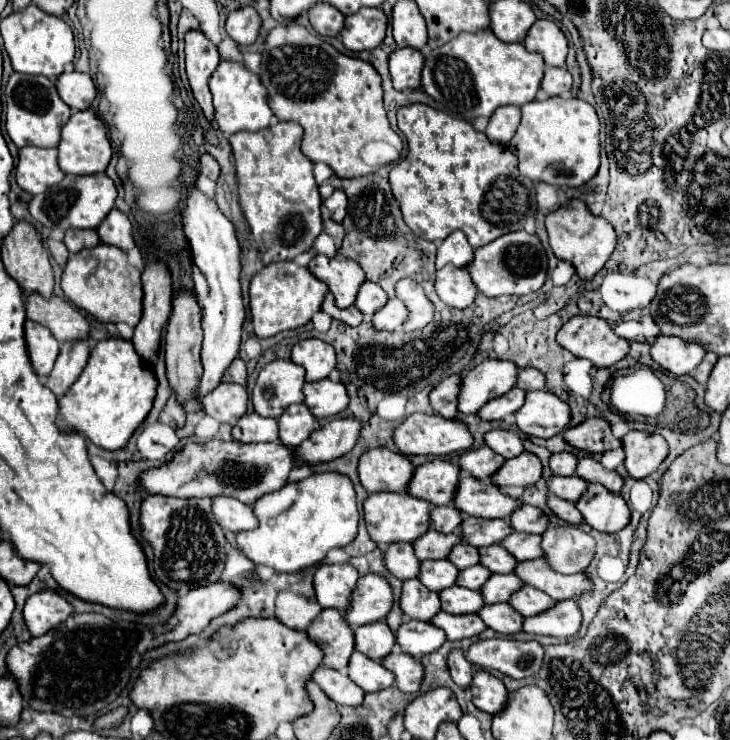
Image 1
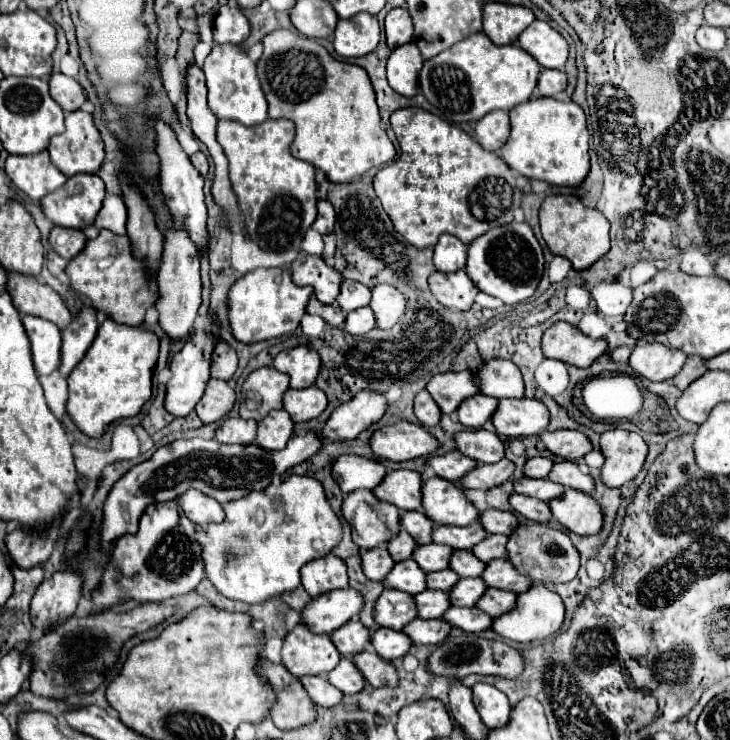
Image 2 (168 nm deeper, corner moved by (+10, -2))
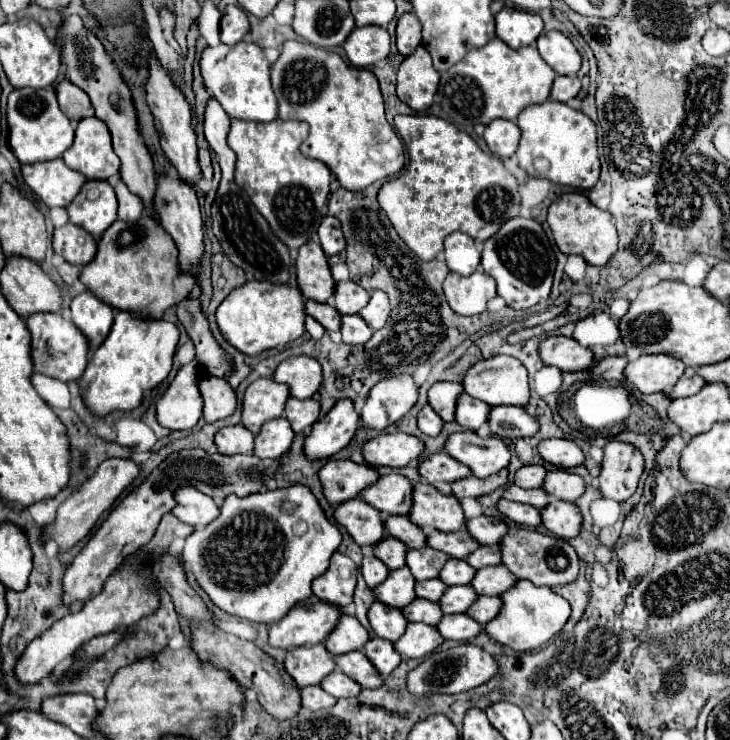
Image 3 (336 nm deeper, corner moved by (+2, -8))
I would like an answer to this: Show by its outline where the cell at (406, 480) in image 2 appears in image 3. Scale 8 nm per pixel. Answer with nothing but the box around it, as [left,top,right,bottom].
[360,474,414,514]

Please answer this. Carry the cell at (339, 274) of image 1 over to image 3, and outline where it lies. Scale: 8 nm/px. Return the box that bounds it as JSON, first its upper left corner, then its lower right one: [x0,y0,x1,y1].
[298,240,336,302]

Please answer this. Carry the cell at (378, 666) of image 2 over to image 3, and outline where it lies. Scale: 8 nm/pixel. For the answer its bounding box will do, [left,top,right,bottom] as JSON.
[334,650,384,688]

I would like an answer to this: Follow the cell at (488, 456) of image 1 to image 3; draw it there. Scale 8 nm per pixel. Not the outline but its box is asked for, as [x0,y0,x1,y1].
[420,452,472,484]

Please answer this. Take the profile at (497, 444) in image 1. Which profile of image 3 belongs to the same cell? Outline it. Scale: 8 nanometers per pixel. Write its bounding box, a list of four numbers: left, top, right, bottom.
[446,430,510,478]

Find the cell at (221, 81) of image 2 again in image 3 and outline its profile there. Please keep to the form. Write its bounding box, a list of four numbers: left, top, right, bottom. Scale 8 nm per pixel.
[200,42,278,122]

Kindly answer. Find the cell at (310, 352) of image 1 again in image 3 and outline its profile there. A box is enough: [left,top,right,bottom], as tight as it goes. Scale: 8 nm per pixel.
[274,356,322,398]

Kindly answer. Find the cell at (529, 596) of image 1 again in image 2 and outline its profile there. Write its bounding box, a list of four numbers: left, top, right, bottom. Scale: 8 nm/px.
[476,588,516,618]

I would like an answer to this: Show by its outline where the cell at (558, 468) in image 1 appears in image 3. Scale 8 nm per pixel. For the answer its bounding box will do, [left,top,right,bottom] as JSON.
[514,466,546,488]

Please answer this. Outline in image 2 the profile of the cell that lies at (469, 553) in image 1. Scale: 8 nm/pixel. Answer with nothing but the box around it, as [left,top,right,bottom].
[412,542,452,574]

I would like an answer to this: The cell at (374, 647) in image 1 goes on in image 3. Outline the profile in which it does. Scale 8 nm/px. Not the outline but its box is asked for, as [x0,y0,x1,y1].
[326,614,368,656]

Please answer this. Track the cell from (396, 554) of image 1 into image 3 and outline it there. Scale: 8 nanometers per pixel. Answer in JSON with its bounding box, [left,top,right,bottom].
[362,556,390,588]

